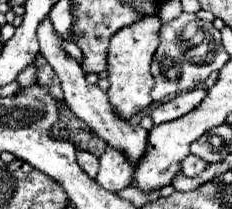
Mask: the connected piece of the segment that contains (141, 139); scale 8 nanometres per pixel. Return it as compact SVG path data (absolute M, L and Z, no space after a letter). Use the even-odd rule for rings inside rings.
M45 18L43 24L39 24L37 36L39 36L39 46L41 46L41 56L53 66L55 74L57 74L59 80L61 80L63 96L65 96L65 102L67 102L69 110L71 110L79 120L83 120L85 124L89 124L89 128L91 128L101 140L105 140L107 146L111 146L111 148L123 152L123 154L127 156L129 164L131 164L133 168L137 168L137 164L141 162L141 158L143 158L145 152L147 152L147 136L149 136L149 132L147 132L145 128L141 128L141 126L131 126L131 124L127 124L125 120L121 120L119 116L115 116L115 112L111 112L111 104L109 104L109 100L107 100L107 94L105 94L97 84L87 84L85 74L83 74L79 62L77 62L75 58L71 58L71 56L63 50L61 44L63 44L65 40L55 32L55 28L53 28L53 24L51 24L49 18Z

